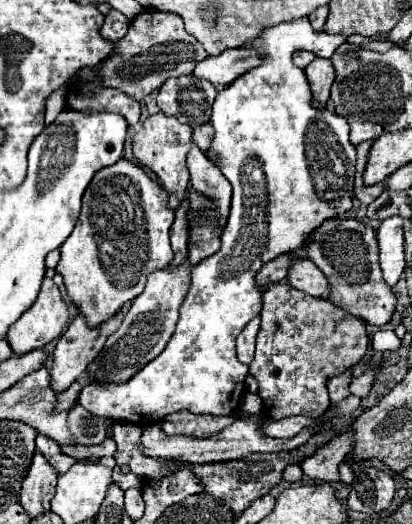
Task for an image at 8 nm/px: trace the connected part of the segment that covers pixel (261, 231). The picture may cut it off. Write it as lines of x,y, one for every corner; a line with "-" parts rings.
302,18
266,28
258,40
250,42
250,46
260,52
262,64
242,74
226,90
218,92
212,108
212,126
216,136
210,146
210,152
214,152
210,154
210,160
220,166
222,174
234,188
230,218
222,234
222,248
218,254
192,266
192,284
184,304
180,306
176,332
164,352
136,372
126,384
86,386
78,402
88,412
114,422
132,422
138,426
154,424
180,410
212,416
228,416
238,412
248,366
238,362
234,340
242,328
262,310
262,288
256,284
256,272
266,262
278,258
278,254
288,254
296,248
302,248
310,232
314,232
314,228
318,228
318,224
324,220
338,218
352,210
356,146
350,144
348,138
350,126
334,110
312,106
312,90
306,74
292,64
292,54
296,50
310,50
316,56
329,59
332,52
336,52
336,48
346,41
347,37
343,35
326,34
324,30
316,32
308,18

